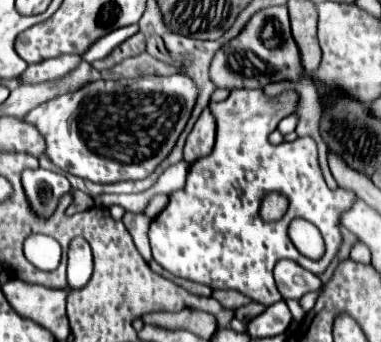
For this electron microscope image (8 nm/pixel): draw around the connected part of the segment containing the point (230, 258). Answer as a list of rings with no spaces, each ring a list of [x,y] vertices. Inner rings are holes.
[[[235,89],[225,101],[209,105],[217,121],[215,147],[211,155],[191,165],[185,187],[169,195],[169,205],[149,225],[149,241],[151,241],[153,259],[163,269],[167,269],[169,273],[177,277],[209,285],[211,289],[235,289],[251,297],[253,301],[269,307],[275,301],[282,299],[273,281],[273,267],[277,261],[291,259],[295,263],[301,263],[303,269],[315,275],[321,275],[329,267],[329,263],[335,259],[341,247],[341,241],[343,241],[343,235],[339,229],[341,215],[355,205],[357,195],[341,187],[331,190],[325,185],[325,179],[317,163],[317,147],[313,139],[295,139],[293,143],[281,143],[277,147],[267,141],[269,133],[277,127],[277,121],[281,121],[287,113],[295,109],[295,101],[297,101],[295,93],[283,93],[275,101],[269,101],[261,89]],[[271,191],[285,195],[289,201],[289,209],[279,221],[269,223],[261,219],[259,209],[261,209],[263,197]],[[295,217],[311,221],[321,231],[325,245],[327,245],[327,253],[319,261],[311,261],[303,257],[289,241],[287,225]]]

